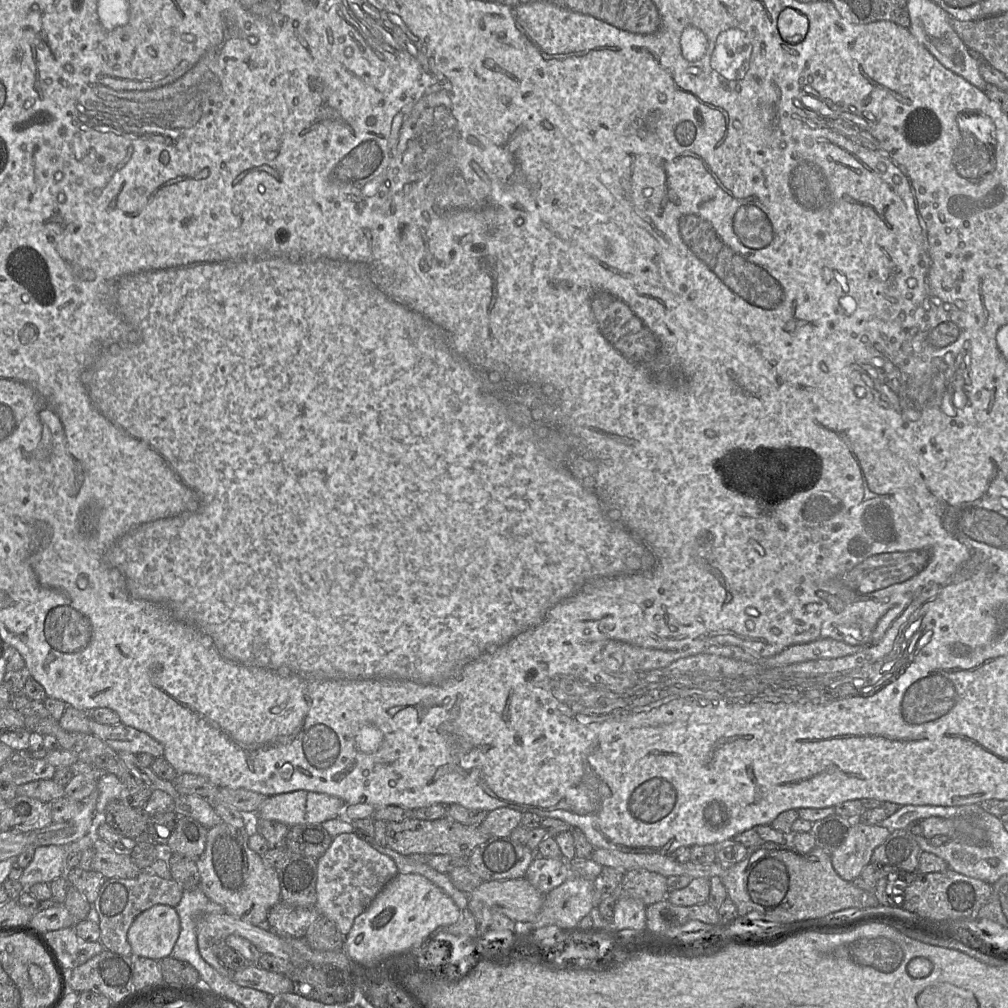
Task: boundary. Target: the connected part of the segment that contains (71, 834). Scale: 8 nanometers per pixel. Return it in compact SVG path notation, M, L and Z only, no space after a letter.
M95 789L82 802L80 812L64 823L52 822L48 826L28 833L28 843L31 847L48 845L68 845L88 833L95 832L97 823L96 805L98 790Z

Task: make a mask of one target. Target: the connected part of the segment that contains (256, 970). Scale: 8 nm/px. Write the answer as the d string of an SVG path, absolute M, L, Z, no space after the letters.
M256 964L232 972L232 980L242 987L260 990L270 996L295 991L295 983L289 976L262 969Z

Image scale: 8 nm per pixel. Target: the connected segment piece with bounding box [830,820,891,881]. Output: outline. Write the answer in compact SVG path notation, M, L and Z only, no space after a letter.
M853 820L843 842L830 854L832 866L838 875L846 881L859 877L863 868L870 863L874 849L886 840L890 832L880 824L867 825Z

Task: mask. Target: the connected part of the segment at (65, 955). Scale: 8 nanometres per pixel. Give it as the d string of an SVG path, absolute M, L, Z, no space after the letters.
M74 927L45 932L45 937L55 949L63 967L68 971L84 964L105 950L100 940L86 942L78 937Z

